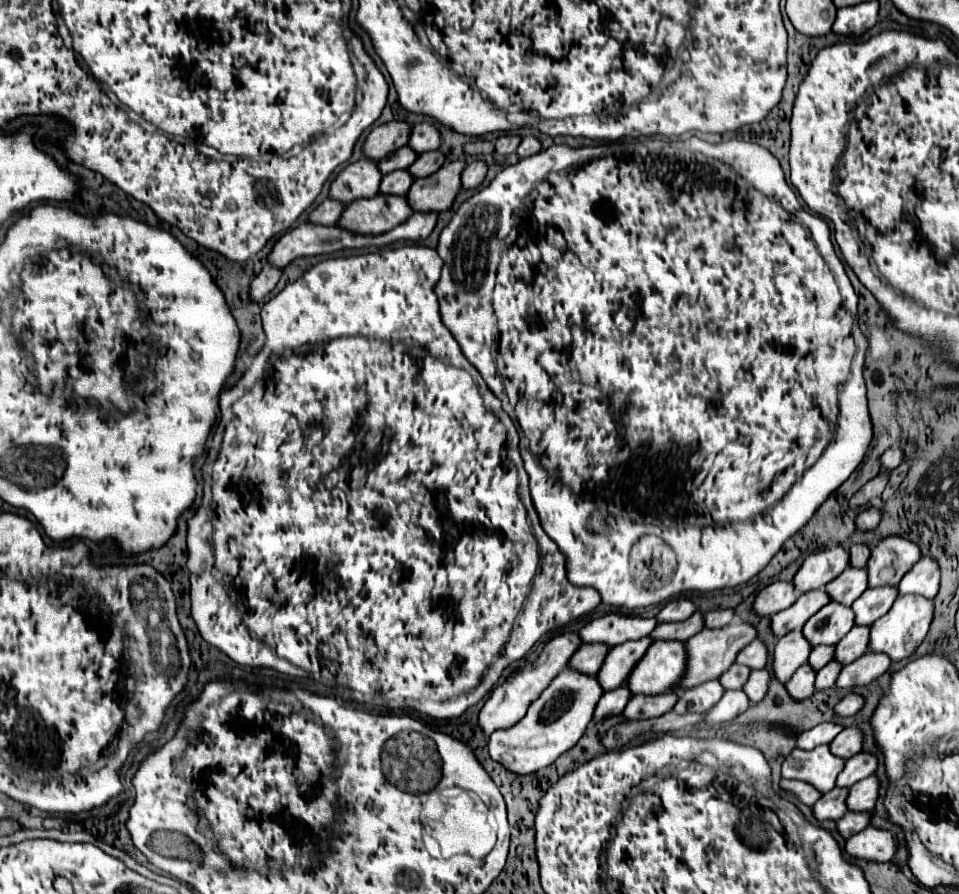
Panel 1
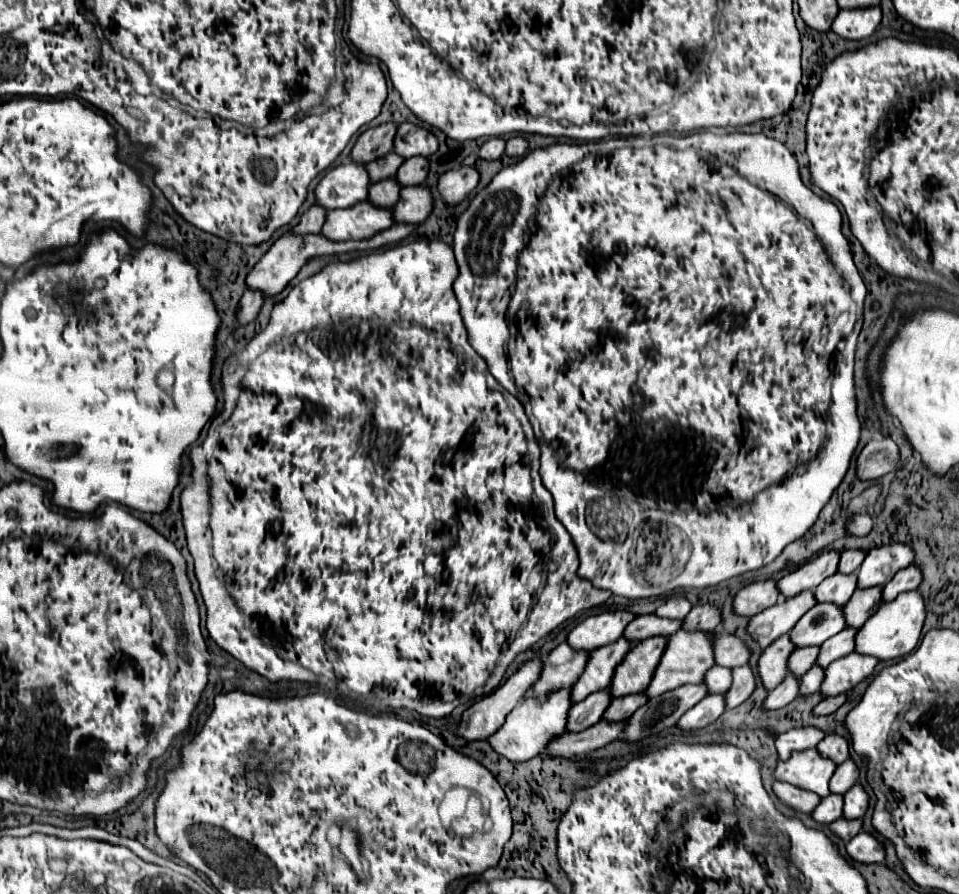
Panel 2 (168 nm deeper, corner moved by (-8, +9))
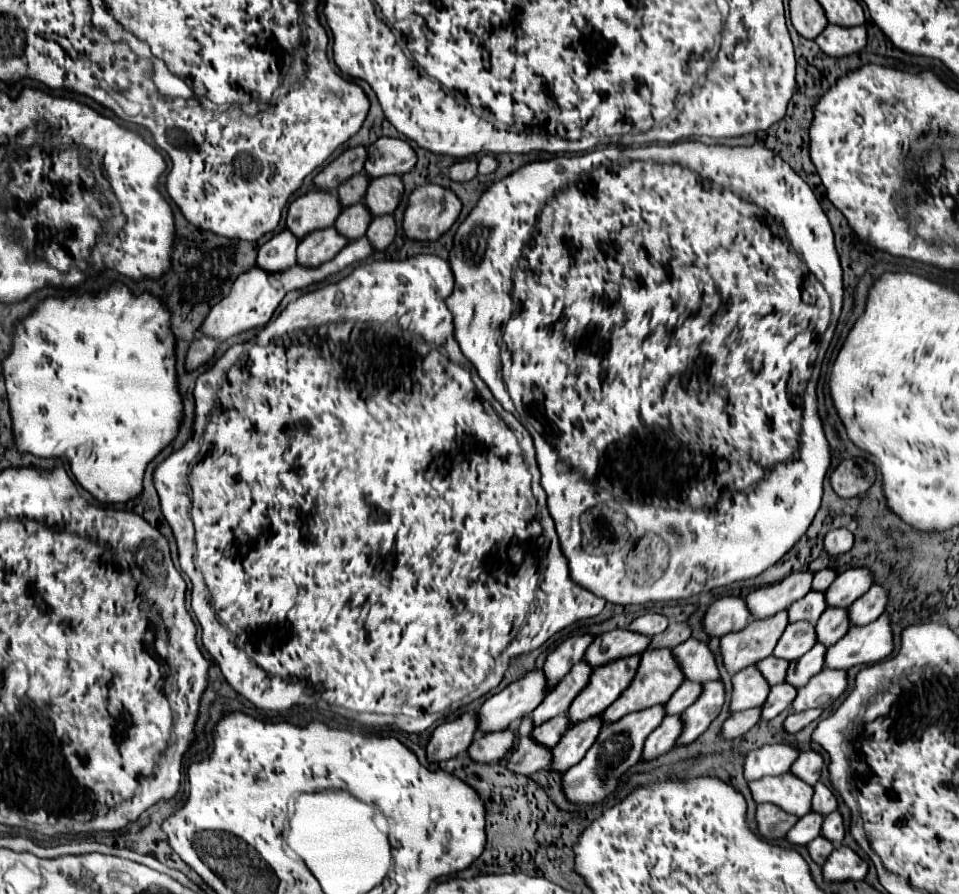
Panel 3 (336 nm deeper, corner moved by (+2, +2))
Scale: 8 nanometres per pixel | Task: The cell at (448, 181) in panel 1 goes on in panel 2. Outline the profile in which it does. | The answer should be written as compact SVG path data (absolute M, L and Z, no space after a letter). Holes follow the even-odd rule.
M427 184L405 186L401 188L399 202L393 206L395 222L421 224L433 212L433 204L435 204L435 194Z

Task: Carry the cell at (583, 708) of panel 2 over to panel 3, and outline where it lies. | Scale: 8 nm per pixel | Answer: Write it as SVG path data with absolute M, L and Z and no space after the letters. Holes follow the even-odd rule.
M559 715L559 717L555 717L555 719L551 719L551 721L535 727L531 731L531 739L537 741L537 743L541 743L543 747L549 747L551 749L551 747L555 747L555 743L561 739L561 735L567 729L569 729L567 717L565 715Z

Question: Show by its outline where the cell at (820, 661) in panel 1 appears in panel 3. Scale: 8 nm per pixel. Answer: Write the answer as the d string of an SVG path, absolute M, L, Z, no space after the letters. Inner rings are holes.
M769 655L767 659L761 659L755 667L757 667L759 673L765 677L765 681L773 687L773 685L785 681L785 673L787 673L789 663L783 661L783 659L775 659L773 655Z

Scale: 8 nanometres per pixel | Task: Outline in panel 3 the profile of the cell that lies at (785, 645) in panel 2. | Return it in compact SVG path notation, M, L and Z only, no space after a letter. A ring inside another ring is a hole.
M747 667L739 671L739 675L735 675L731 681L733 681L731 703L729 703L731 713L759 707L767 697L769 687L767 683L763 683L763 675L759 675L755 667Z

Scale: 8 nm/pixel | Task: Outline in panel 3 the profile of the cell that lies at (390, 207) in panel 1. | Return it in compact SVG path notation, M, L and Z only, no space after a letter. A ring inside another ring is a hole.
M333 227L313 231L311 235L305 235L305 239L299 241L297 263L303 267L319 267L325 261L331 261L331 257L335 257L345 245L347 239L337 235Z

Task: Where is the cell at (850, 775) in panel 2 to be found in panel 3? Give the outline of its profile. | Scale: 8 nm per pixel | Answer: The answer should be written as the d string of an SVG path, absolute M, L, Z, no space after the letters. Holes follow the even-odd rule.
M817 783L815 787L813 787L813 801L811 801L811 811L813 813L819 813L819 815L829 815L829 813L833 813L835 809L837 809L837 799L835 799L835 795L833 795L833 791L827 787L827 785L823 785L823 783Z

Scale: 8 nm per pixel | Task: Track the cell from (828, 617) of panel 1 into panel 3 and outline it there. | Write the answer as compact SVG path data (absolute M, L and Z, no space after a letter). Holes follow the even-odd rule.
M791 623L783 631L773 655L779 659L793 661L793 659L799 659L801 655L805 655L813 645L815 645L813 623Z

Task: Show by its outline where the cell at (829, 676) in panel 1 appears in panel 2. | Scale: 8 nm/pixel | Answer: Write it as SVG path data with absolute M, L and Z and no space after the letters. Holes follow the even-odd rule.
M813 666L805 676L801 676L801 694L813 694L821 688L825 678L825 670L821 666Z

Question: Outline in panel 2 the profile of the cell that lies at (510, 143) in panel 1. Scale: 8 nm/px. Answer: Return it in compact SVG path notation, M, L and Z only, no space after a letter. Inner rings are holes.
M489 138L479 150L479 158L497 160L503 156L503 152L505 152L505 138Z

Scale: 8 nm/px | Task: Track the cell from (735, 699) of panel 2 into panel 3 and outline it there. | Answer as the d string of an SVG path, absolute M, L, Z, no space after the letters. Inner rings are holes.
M721 681L703 683L703 691L697 697L697 701L679 715L683 721L683 731L675 741L675 747L693 743L709 727L709 723L719 715L723 701L725 701L725 691Z

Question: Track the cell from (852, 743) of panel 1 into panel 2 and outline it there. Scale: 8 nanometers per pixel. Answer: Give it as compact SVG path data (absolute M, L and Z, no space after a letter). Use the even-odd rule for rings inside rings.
M839 734L825 736L825 740L821 740L821 744L817 744L817 750L825 758L831 758L835 764L841 764L849 758L849 742Z

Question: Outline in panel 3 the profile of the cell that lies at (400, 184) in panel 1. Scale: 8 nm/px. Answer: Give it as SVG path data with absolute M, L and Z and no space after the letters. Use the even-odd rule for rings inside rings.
M361 203L355 207L347 207L341 211L341 215L335 221L335 229L339 235L343 235L347 241L361 239L371 223L371 213Z

